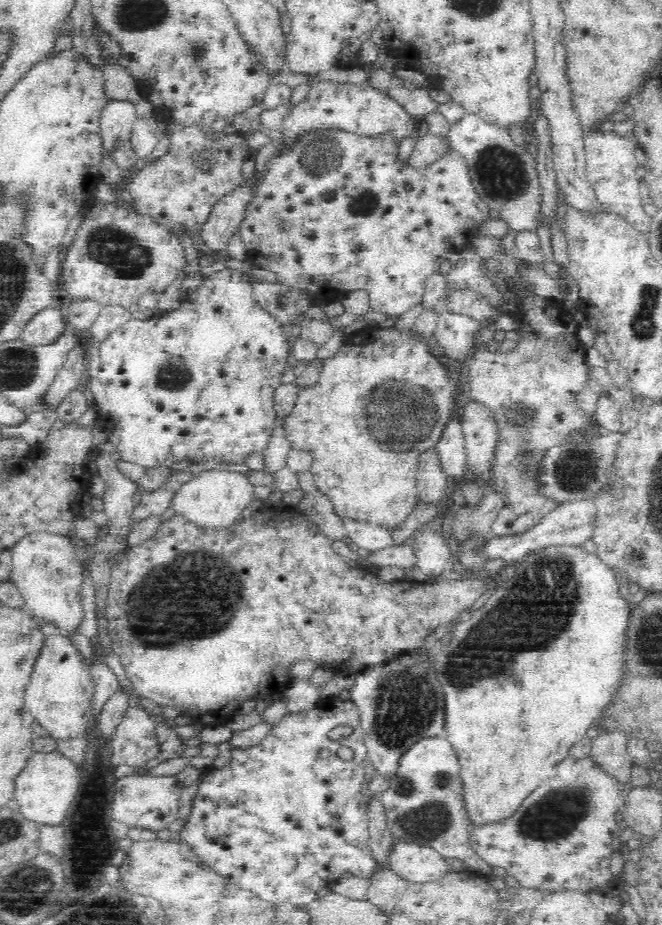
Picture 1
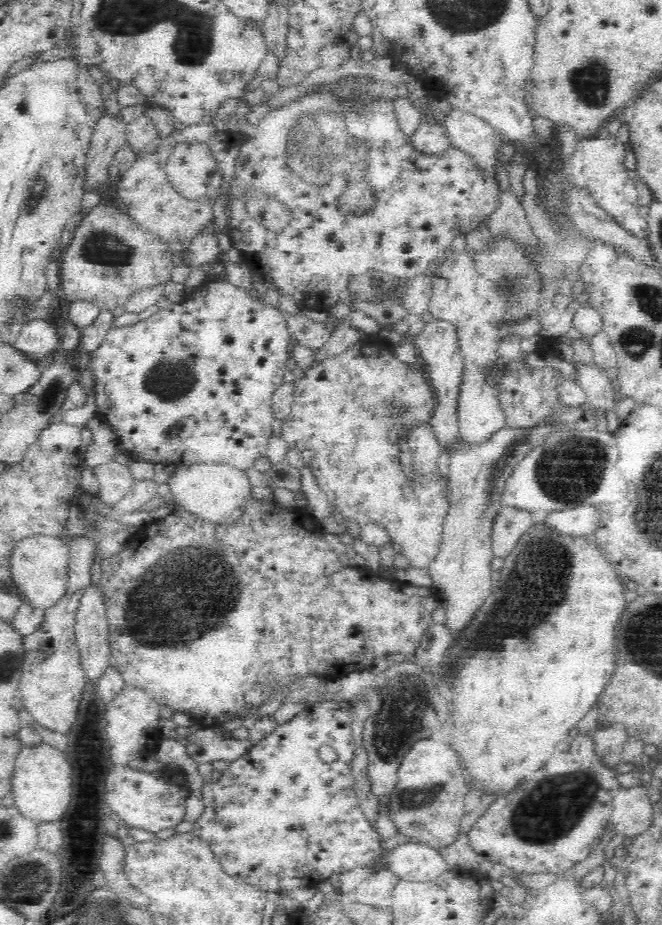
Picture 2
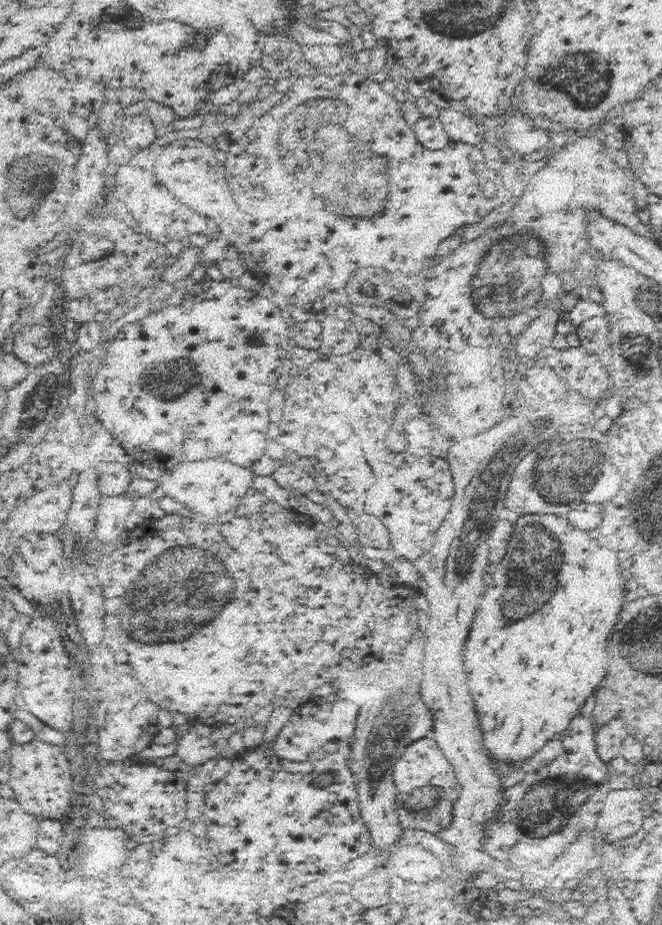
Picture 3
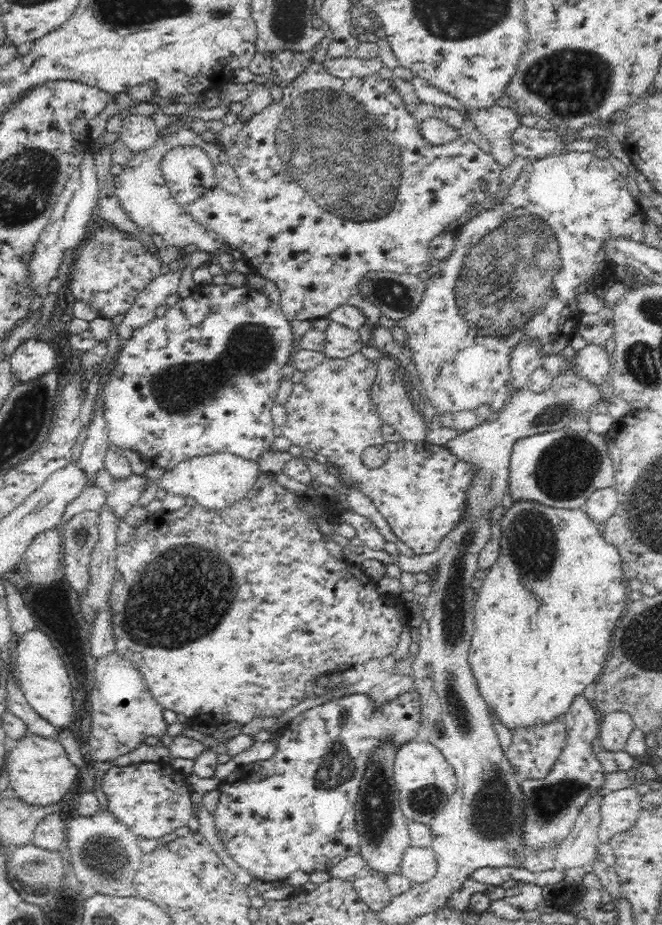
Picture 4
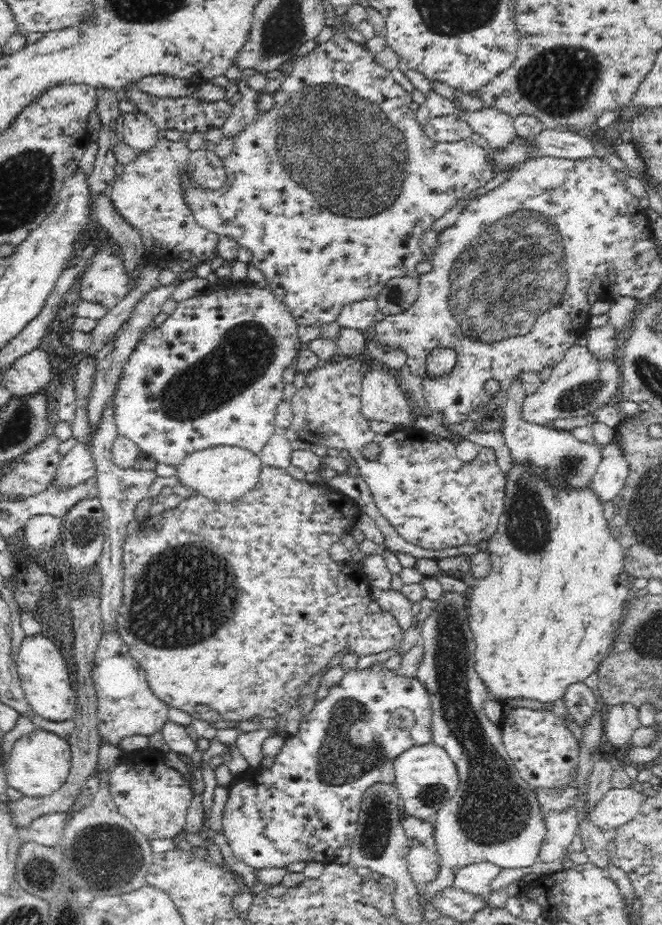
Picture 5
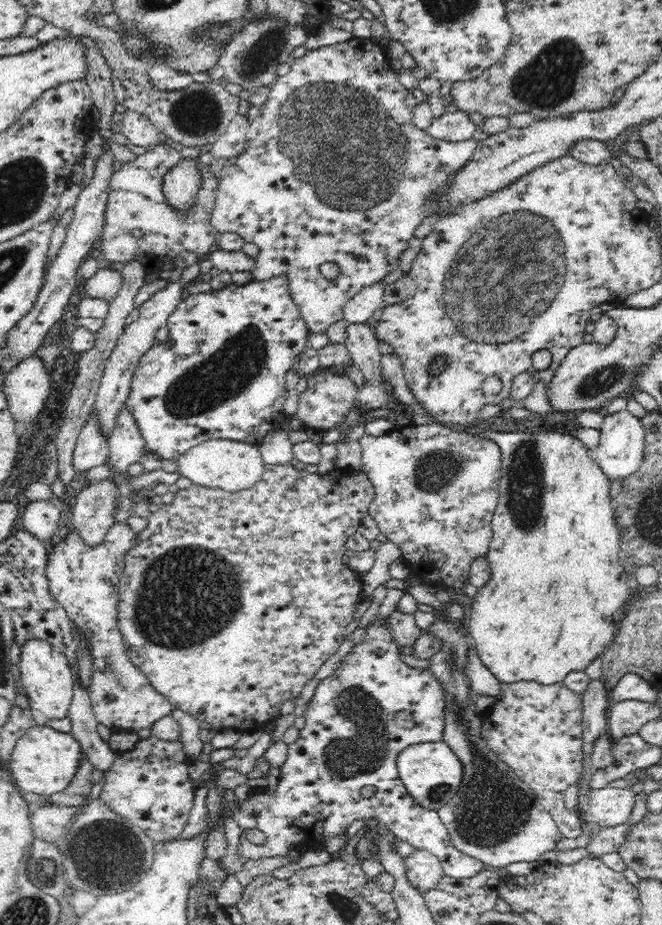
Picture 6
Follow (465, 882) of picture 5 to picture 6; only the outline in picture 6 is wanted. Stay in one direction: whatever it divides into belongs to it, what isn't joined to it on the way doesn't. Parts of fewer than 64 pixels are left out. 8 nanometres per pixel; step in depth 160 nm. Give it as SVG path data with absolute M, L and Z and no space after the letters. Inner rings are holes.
M381 622L370 625L363 641L343 658L335 674L318 684L304 714L306 723L299 730L298 740L287 744L288 752L279 768L276 790L270 790L267 786L249 792L239 810L232 814L240 829L259 830L266 837L263 844L254 844L242 835L238 845L241 860L287 857L292 850L303 853L313 848L323 849L326 840L344 835L354 821L376 817L397 840L434 854L443 866L443 874L450 878L469 879L489 869L480 860L458 852L437 812L419 806L399 780L397 756L409 746L440 741L446 706L438 679L428 670L408 667L400 656L400 646L394 643L390 629L386 629ZM367 786L376 787L376 793L370 798L364 798L360 793Z

